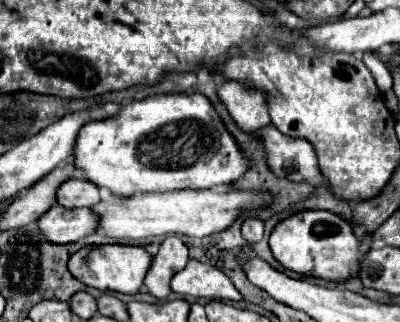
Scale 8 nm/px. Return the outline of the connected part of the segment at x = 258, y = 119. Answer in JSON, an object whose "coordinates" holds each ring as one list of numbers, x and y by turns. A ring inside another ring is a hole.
{"coordinates":[[227,81,217,89,217,97,243,131,257,131,271,123,267,97,255,89,245,89,237,81]]}

